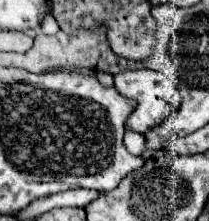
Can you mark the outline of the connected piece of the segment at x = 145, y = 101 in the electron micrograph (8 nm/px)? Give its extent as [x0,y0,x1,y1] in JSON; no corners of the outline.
[114,69,180,135]

